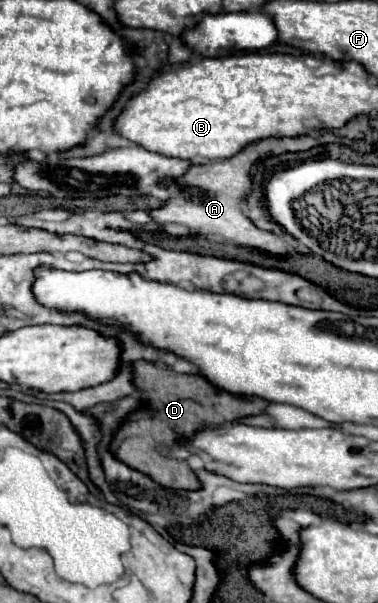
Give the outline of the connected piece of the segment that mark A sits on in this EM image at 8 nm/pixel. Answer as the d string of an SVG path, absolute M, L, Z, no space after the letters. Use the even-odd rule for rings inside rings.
M322 132L322 134L314 134L314 136L296 136L296 138L264 138L264 140L256 140L248 146L244 146L238 154L234 154L232 158L226 160L218 160L218 162L208 162L208 164L192 164L186 174L182 174L180 178L170 178L166 180L166 190L168 190L168 200L164 206L150 210L150 218L154 222L174 222L174 224L182 224L186 228L192 228L200 234L214 234L220 236L228 242L234 244L242 244L248 248L256 248L262 252L270 252L270 254L288 254L286 244L282 238L278 238L272 232L264 232L260 228L256 228L250 218L240 210L240 200L246 192L250 192L250 184L252 178L248 174L250 166L254 164L254 160L258 160L260 156L268 156L268 154L284 154L284 152L298 152L298 150L310 150L316 144L328 144L328 142L342 142L348 146L358 146L354 140L348 142L346 138L342 140L340 136L332 134L332 132Z

